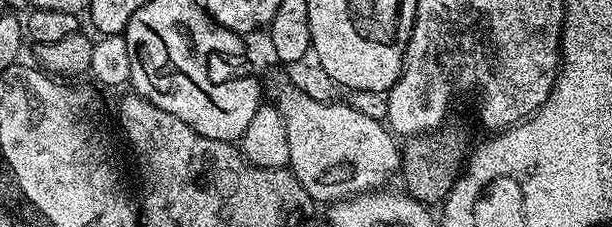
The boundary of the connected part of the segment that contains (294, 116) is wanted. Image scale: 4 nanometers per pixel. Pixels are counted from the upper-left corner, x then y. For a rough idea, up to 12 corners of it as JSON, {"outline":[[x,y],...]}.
{"outline":[[281,85],[288,168],[314,202],[382,188],[394,134]]}

